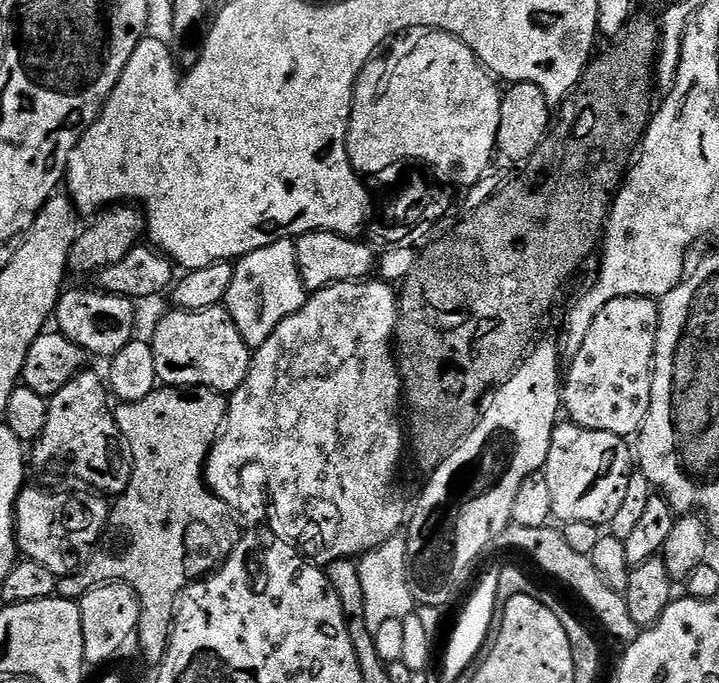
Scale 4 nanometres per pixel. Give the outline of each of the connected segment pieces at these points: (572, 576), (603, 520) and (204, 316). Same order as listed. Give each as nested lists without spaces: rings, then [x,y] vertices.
[[[516,523],[508,525],[502,534],[498,534],[494,541],[495,547],[517,548],[520,552],[525,552],[542,571],[548,576],[553,576],[556,580],[561,580],[572,592],[577,592],[584,599],[584,604],[600,619],[600,624],[616,640],[628,642],[637,635],[638,626],[630,618],[630,610],[621,593],[610,590],[606,582],[598,575],[598,570],[594,570],[594,562],[591,556],[577,554],[570,550],[566,542],[563,531],[559,527],[545,526],[543,528],[533,528],[520,526]]]
[[[560,422],[552,431],[550,454],[542,471],[550,488],[552,516],[556,520],[564,524],[590,522],[608,526],[626,498],[626,486],[630,486],[634,471],[634,452],[623,436]]]
[[[224,307],[203,308],[197,312],[172,310],[156,324],[150,337],[156,379],[161,385],[181,390],[213,388],[216,392],[231,394],[242,386],[252,365],[252,352],[242,342],[234,318]]]

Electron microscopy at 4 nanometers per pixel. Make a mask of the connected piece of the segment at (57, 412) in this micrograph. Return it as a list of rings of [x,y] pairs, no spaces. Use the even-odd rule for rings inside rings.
[[[91,370],[79,372],[62,390],[58,390],[48,400],[48,417],[46,426],[42,434],[34,442],[33,450],[30,452],[30,464],[36,468],[41,468],[48,476],[73,476],[76,480],[81,480],[81,485],[95,490],[100,494],[119,494],[126,490],[126,486],[132,477],[132,466],[129,457],[126,455],[125,445],[113,409],[108,408],[108,398],[110,399],[109,389],[105,381],[100,381],[100,376]]]

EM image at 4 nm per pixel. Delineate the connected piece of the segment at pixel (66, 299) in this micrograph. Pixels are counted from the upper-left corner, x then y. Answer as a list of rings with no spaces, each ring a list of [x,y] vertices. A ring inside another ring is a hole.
[[[65,287],[56,303],[54,324],[63,336],[70,338],[70,342],[74,342],[89,357],[111,358],[134,339],[132,331],[136,328],[137,305],[127,296],[115,296],[92,288]]]

